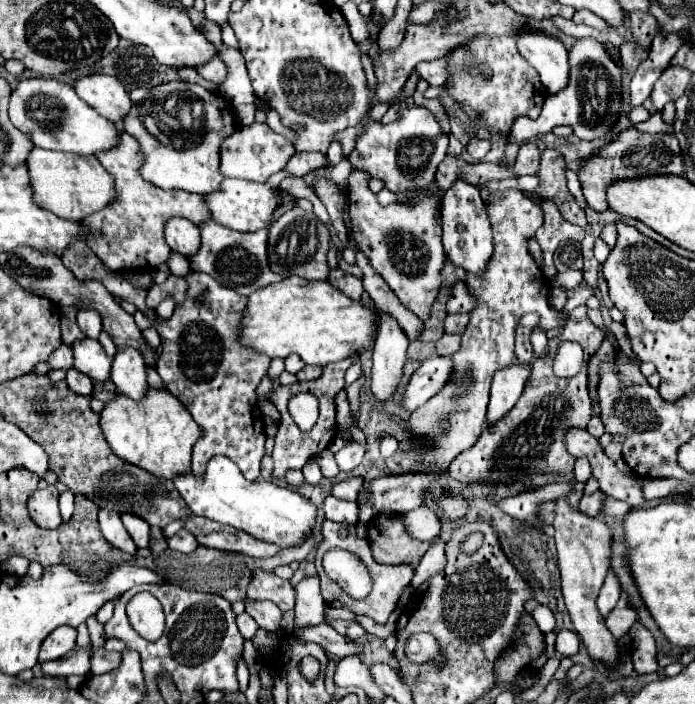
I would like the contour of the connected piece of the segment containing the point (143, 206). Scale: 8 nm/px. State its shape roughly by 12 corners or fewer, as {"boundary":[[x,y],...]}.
{"boundary":[[122,132],[96,158],[118,198],[84,222],[110,270],[166,264],[174,216],[212,218],[200,194],[140,176],[144,154]]}

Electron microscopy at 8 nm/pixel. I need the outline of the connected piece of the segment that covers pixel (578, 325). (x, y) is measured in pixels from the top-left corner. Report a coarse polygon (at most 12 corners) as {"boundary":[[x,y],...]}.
{"boundary":[[588,308],[570,312],[564,332],[550,340],[550,356],[560,342],[578,342],[588,358],[604,332],[588,318]]}

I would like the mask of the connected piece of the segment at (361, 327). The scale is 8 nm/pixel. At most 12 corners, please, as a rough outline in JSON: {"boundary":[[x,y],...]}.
{"boundary":[[328,280],[248,298],[240,342],[326,366],[372,348],[378,312]]}

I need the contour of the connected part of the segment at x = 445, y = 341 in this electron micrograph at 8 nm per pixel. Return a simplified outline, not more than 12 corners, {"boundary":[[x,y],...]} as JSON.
{"boundary":[[446,334],[438,342],[440,356],[452,356],[460,348],[458,334]]}

